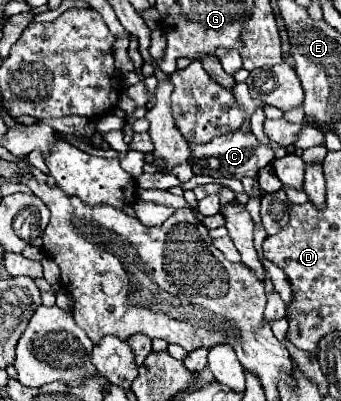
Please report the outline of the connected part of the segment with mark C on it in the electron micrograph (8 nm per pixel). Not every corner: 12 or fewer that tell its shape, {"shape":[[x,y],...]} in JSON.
{"shape":[[240,129],[190,145],[194,175],[254,177],[274,159]]}

